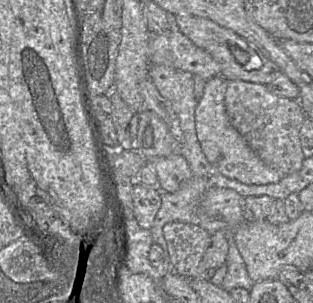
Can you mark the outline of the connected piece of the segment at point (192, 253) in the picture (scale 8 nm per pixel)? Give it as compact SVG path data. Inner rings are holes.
M169 222L163 227L163 235L172 270L187 279L195 278L210 234L199 225Z

